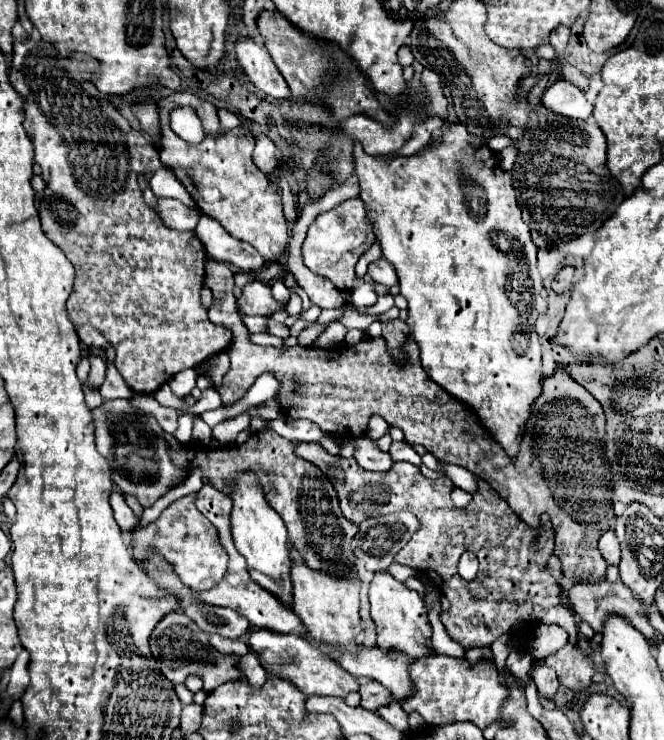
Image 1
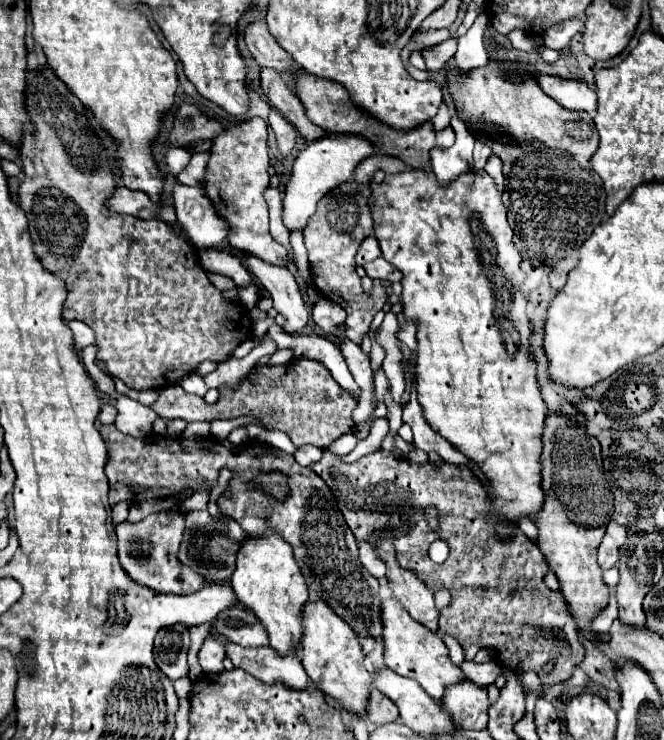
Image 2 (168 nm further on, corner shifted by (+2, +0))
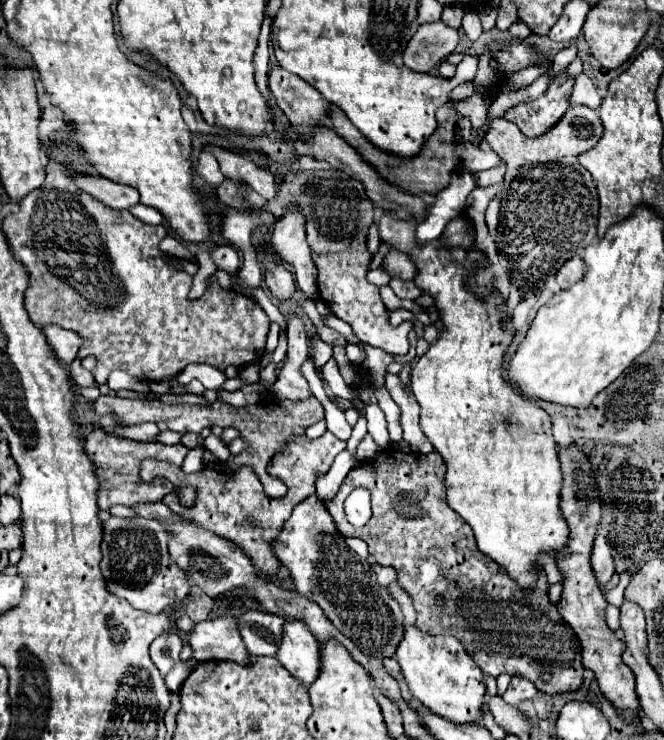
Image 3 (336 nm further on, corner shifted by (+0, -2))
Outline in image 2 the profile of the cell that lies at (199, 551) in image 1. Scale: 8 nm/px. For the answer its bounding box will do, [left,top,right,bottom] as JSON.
[115,510,205,594]

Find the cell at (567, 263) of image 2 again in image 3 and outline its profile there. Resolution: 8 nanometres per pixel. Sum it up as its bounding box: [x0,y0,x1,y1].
[555,256,585,288]

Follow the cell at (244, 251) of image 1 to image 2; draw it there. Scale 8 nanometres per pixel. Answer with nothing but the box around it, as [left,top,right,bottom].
[245,254,309,334]

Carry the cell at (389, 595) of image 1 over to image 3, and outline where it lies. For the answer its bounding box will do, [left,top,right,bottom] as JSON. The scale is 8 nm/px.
[395,626,485,724]

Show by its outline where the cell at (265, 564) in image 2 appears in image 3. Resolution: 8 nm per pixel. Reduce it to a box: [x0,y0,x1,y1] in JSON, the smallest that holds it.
[277,620,319,686]

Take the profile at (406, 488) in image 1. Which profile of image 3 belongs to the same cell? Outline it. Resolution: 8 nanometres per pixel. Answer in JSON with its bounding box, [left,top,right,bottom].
[327,446,583,694]

